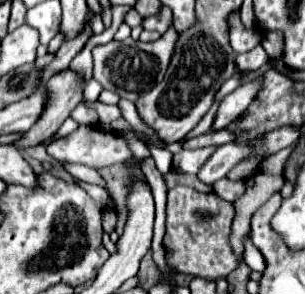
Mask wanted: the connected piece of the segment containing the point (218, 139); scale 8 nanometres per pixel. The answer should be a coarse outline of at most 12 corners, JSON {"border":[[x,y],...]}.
{"border":[[227,129],[209,131],[187,139],[185,149],[223,145],[235,141]]}

